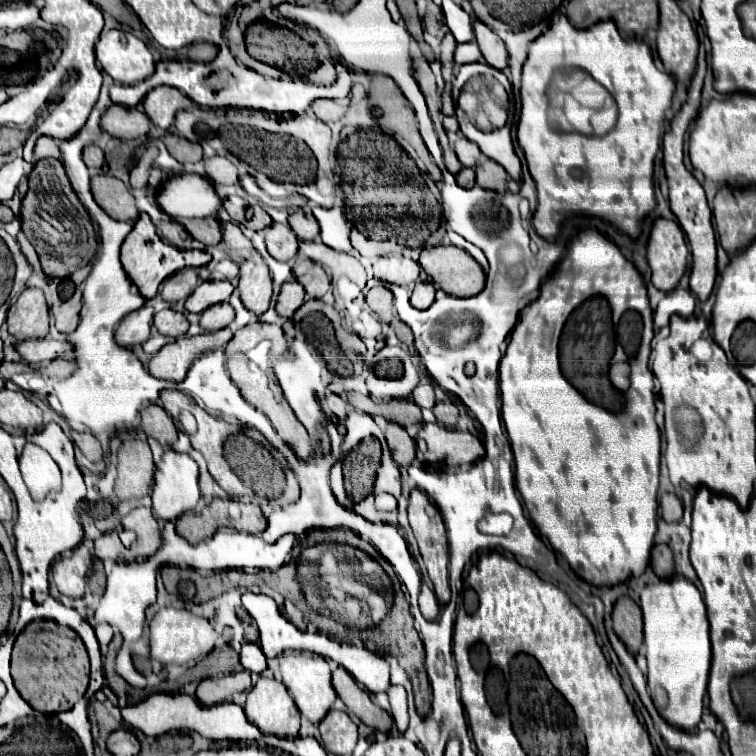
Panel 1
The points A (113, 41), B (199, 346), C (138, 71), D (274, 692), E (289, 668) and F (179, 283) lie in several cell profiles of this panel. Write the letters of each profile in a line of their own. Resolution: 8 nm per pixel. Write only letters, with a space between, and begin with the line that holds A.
A C
B
D
E
F

